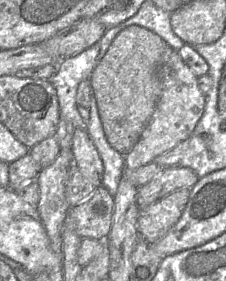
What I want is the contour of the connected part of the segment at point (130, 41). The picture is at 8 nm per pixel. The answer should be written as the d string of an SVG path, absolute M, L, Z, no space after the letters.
M131 25L131 26L124 28L117 34L117 36L112 41L111 45L109 46L106 54L98 63L97 63L97 57L96 57L96 64L91 72L91 75L89 76L88 81L90 83L93 95L96 100L98 115L99 115L99 118L100 118L100 121L101 121L101 124L103 127L105 137L106 137L109 145L114 150L116 150L118 153L120 153L124 156L127 153L129 153L132 150L132 148L135 146L135 144L139 140L144 128L148 124L148 122L156 108L156 105L157 105L157 102L158 102L158 99L160 96L160 85L159 85L158 77L157 77L157 70L161 64L162 57L164 56L164 53L167 50L167 48L168 48L168 44L154 32L152 32L146 28L137 26L137 25Z

